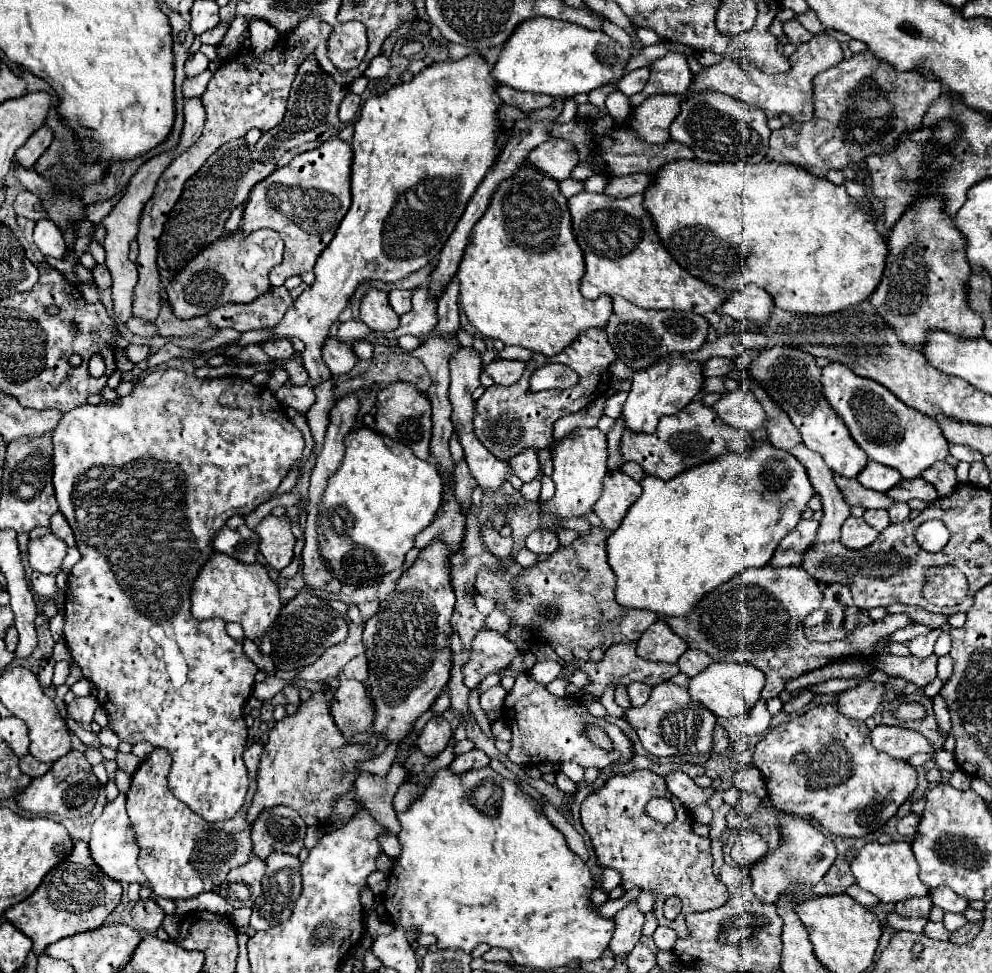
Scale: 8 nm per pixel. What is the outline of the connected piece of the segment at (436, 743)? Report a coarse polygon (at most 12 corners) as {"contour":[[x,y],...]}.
{"contour":[[433,717],[423,727],[417,745],[435,757],[447,747],[451,733],[443,717]]}

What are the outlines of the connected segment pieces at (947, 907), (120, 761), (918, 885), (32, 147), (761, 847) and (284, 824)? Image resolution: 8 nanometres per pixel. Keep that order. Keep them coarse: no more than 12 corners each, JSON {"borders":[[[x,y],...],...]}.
{"borders":[[[949,887],[931,889],[931,901],[943,911],[963,913],[967,899]],[[117,753],[121,771],[133,775],[141,759],[133,753]],[[905,841],[867,843],[851,863],[883,903],[929,895]],[[43,125],[17,149],[15,159],[33,167],[53,141],[51,127]],[[743,829],[731,849],[739,867],[761,861],[767,843],[755,829]],[[289,807],[253,823],[253,853],[299,855],[305,827]]]}

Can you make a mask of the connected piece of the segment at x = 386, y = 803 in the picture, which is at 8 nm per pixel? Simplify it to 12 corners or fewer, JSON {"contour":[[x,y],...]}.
{"contour":[[397,761],[387,777],[361,773],[355,781],[357,809],[399,833],[393,797],[409,775]]}

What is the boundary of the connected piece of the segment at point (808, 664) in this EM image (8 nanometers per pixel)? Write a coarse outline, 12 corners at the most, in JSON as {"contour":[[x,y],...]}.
{"contour":[[801,567],[745,569],[665,621],[691,649],[787,679],[915,623],[863,611],[847,641],[809,643],[821,605]]}

